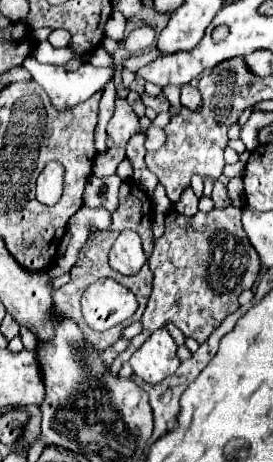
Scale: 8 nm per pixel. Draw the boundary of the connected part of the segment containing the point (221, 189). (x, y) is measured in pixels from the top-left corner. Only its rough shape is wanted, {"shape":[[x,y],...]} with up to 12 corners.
{"shape":[[214,183],[211,199],[216,208],[230,206],[226,186]]}

